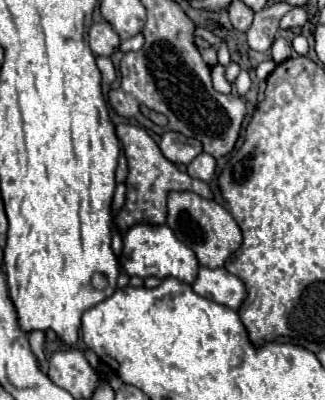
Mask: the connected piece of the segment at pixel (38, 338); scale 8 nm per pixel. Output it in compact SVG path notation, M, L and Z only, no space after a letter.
M32 331L28 334L28 341L34 355L37 357L39 364L48 364L48 360L43 352L45 343L45 334L41 331Z

